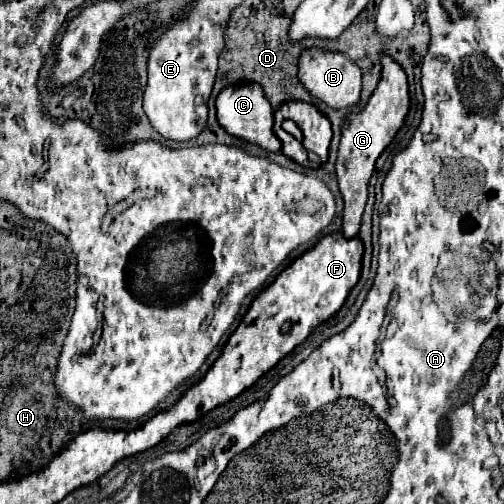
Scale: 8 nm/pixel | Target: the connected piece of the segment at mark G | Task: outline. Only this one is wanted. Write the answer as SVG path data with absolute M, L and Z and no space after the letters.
M380 53L380 65L382 65L382 77L378 87L370 95L366 107L356 115L356 119L346 119L342 125L342 141L338 149L338 161L336 161L336 179L344 199L342 233L348 239L356 237L360 231L360 219L368 199L368 181L372 177L376 159L386 149L386 145L394 139L396 131L402 127L410 105L404 69L386 53Z

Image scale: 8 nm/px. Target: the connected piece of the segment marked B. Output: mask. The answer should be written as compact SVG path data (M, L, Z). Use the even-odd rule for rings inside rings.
M304 49L298 59L298 79L302 85L320 101L330 107L348 107L356 105L360 99L362 77L356 63L348 59L348 55L340 51L326 51L326 49Z

